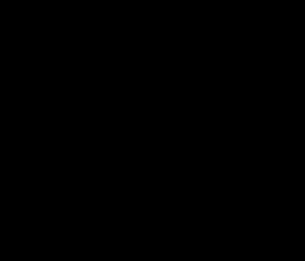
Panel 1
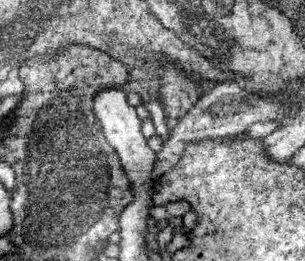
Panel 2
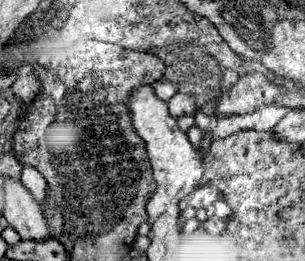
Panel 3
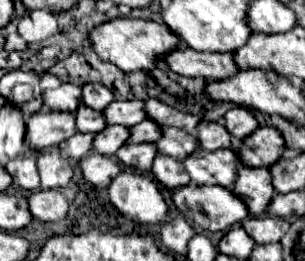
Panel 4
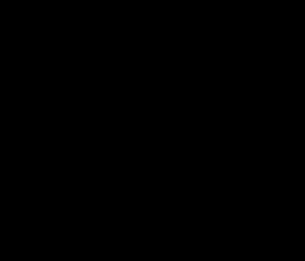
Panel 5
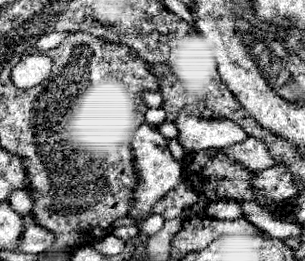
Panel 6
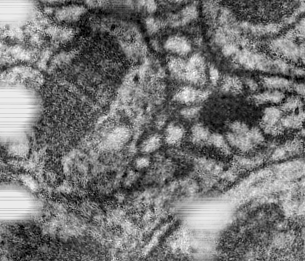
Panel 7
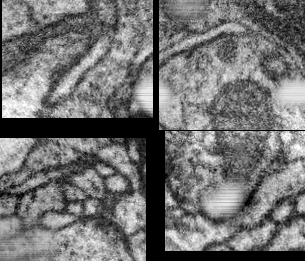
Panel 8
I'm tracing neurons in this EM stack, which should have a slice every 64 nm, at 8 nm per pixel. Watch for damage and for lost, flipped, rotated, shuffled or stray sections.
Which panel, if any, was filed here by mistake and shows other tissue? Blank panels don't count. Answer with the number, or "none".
4

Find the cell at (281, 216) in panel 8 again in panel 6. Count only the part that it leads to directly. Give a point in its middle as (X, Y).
(21, 201)

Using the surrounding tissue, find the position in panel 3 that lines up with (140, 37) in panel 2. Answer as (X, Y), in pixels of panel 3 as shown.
(160, 22)

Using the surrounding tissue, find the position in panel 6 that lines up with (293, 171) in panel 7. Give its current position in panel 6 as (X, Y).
(301, 151)

